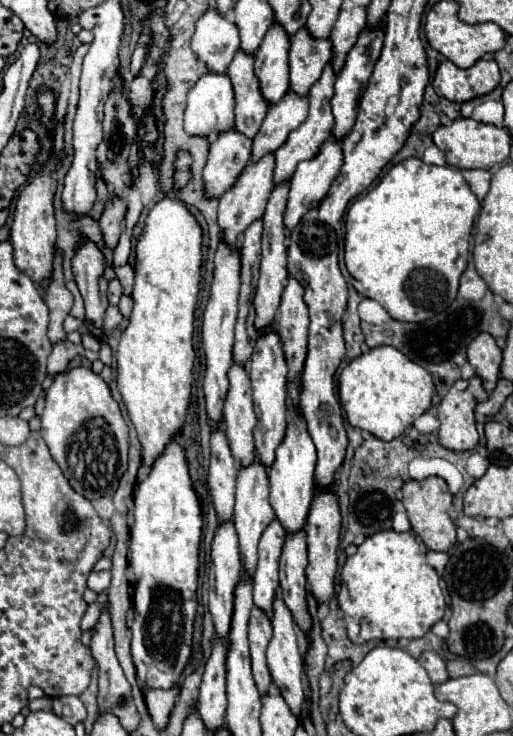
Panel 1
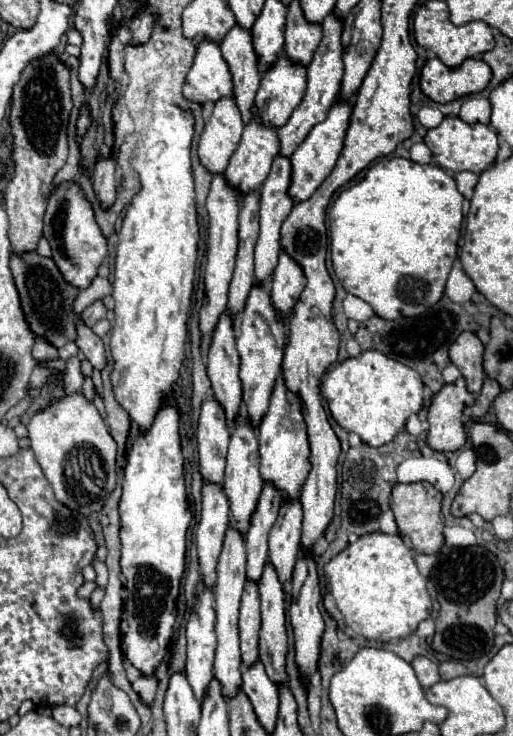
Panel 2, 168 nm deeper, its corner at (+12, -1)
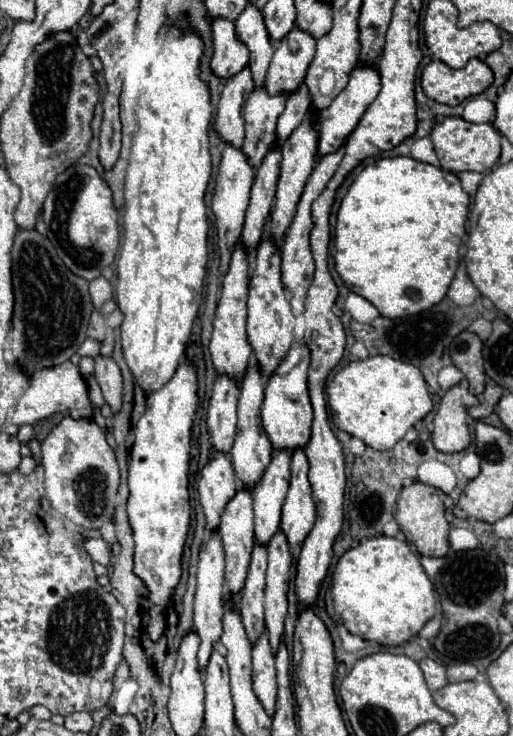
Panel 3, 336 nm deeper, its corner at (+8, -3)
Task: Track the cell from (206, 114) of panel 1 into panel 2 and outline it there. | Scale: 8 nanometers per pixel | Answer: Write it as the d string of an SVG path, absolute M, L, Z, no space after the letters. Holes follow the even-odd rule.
M208 40L198 42L196 58L186 76L182 94L196 104L218 102L232 96L232 76L218 44Z

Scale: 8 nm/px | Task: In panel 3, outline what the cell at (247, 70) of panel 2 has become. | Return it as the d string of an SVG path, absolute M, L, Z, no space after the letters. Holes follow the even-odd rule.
M248 4L244 8L244 12L236 18L236 32L238 32L238 38L250 50L248 66L252 70L254 84L262 86L264 78L266 78L266 70L272 60L274 44L270 42L270 36L268 36L266 24L264 24L264 16L254 4Z

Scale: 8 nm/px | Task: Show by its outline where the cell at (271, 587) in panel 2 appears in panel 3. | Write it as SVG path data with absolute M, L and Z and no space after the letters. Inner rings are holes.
M278 530L268 542L268 572L266 572L266 628L270 646L276 652L280 636L284 632L284 618L288 608L288 584L292 568L292 550L282 530Z

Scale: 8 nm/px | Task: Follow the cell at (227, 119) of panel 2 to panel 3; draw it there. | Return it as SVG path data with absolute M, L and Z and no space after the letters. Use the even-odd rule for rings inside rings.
M246 66L236 76L228 78L224 84L224 90L220 94L218 112L214 128L220 134L222 140L232 142L232 146L242 146L244 140L244 104L248 100L248 94L254 90L250 68Z

